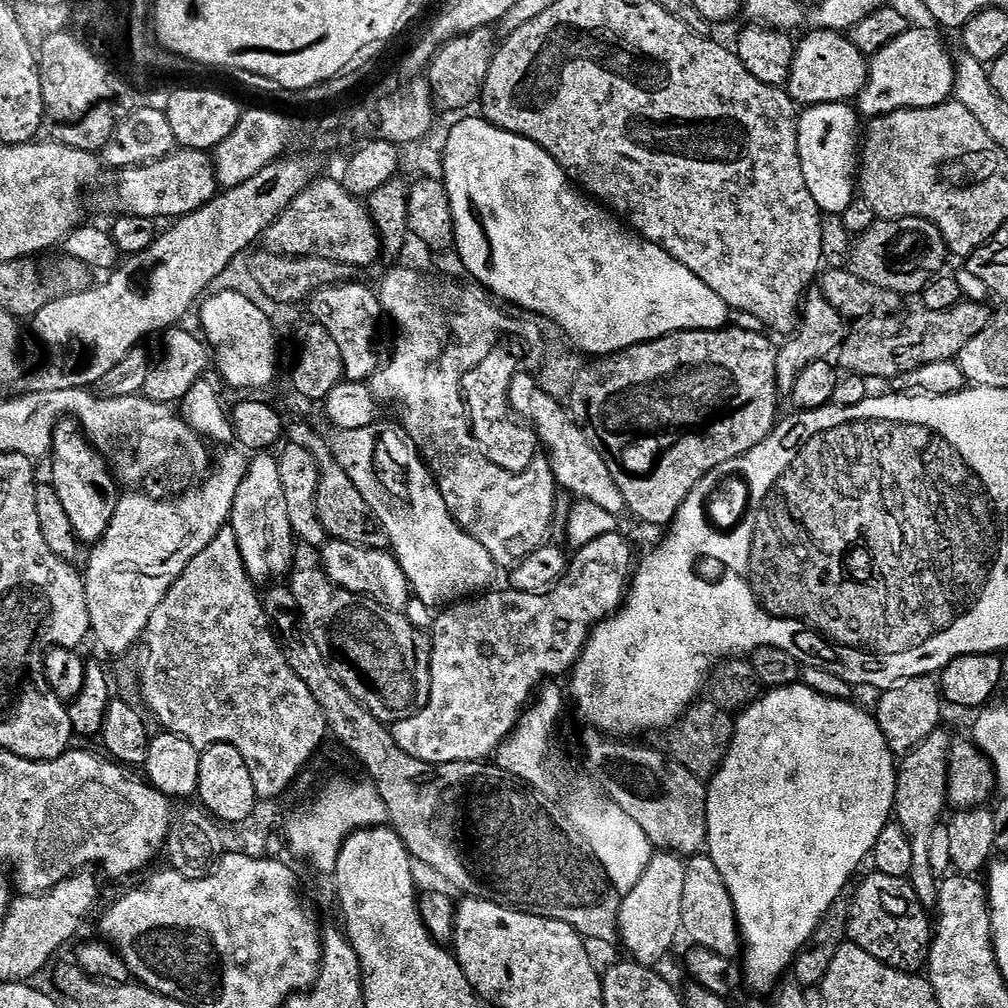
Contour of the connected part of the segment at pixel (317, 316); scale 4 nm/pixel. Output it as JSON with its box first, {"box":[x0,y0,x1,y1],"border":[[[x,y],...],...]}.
{"box":[310,283,382,382],"border":[[[360,283],[333,284],[331,288],[320,288],[313,292],[310,297],[311,319],[326,330],[330,330],[330,338],[338,342],[338,350],[342,350],[344,380],[368,382],[382,366],[375,342],[376,335],[380,332],[382,309],[379,295]]]}

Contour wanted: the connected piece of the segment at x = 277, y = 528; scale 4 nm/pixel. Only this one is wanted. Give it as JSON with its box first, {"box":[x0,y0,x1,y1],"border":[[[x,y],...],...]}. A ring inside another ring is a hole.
{"box":[230,454,294,582],"border":[[[256,454],[251,457],[248,473],[242,478],[232,507],[230,527],[238,538],[244,568],[253,582],[275,581],[289,575],[292,567],[294,535],[287,517],[280,466],[275,455]]]}

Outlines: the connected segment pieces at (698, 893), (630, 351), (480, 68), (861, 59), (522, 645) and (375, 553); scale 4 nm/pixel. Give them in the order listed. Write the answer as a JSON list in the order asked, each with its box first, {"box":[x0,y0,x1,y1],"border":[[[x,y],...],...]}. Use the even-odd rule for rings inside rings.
[{"box":[680,854,742,958],"border":[[[706,854],[694,855],[687,861],[680,926],[683,935],[688,935],[697,948],[705,948],[729,958],[741,955],[742,941],[734,902],[730,898],[730,892],[726,890],[726,882],[722,882],[722,874],[718,874],[718,866],[714,866],[714,862]]]},{"box":[570,326,778,525],"border":[[[725,326],[716,332],[675,332],[669,336],[628,348],[624,352],[616,352],[612,356],[596,358],[585,363],[584,369],[578,374],[570,397],[570,415],[582,430],[582,434],[586,434],[590,446],[598,450],[602,462],[606,462],[606,470],[610,470],[610,478],[614,478],[618,490],[622,490],[624,506],[629,513],[633,512],[638,519],[645,520],[648,524],[671,525],[672,519],[676,517],[676,511],[682,506],[690,490],[698,486],[703,476],[734,458],[746,455],[770,435],[778,421],[778,414],[776,414],[778,393],[775,386],[778,348],[766,337],[764,332],[747,332],[731,326]]]},{"box":[426,28,498,113],"border":[[[483,28],[465,36],[456,36],[433,56],[426,69],[426,76],[434,93],[435,107],[441,113],[463,113],[468,110],[463,108],[470,107],[475,100],[477,103],[483,97],[486,74],[490,74],[492,58],[498,47],[498,40],[495,40],[492,34],[492,28]]]},{"box":[786,30,869,105],"border":[[[827,30],[809,31],[804,41],[796,44],[796,57],[788,75],[786,91],[797,105],[843,104],[859,97],[868,85],[869,61],[847,35]]]},{"box":[390,531,634,764],"border":[[[619,531],[602,534],[602,538],[594,538],[592,544],[585,544],[577,551],[580,553],[576,560],[574,556],[574,562],[569,563],[566,573],[567,579],[573,580],[572,588],[568,582],[564,582],[547,594],[488,590],[475,598],[465,598],[445,607],[430,631],[432,685],[428,704],[408,720],[391,725],[390,731],[397,746],[410,758],[427,764],[487,761],[516,729],[516,723],[533,699],[538,685],[549,678],[560,678],[556,676],[563,672],[564,675],[571,673],[593,628],[624,603],[625,593],[634,575],[634,560],[632,564],[632,548],[620,535]],[[603,564],[605,586],[620,591],[613,594],[613,601],[604,600],[603,590],[592,585],[592,568],[600,568]]]},{"box":[322,540,412,613],"border":[[[332,540],[322,550],[322,566],[326,575],[341,591],[368,598],[383,611],[403,613],[412,600],[411,588],[400,563],[387,549]]]}]

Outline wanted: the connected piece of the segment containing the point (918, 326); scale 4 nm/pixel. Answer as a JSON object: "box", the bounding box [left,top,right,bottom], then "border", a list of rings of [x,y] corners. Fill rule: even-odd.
{"box":[838,302,994,382],"border":[[[963,302],[945,312],[905,311],[903,314],[868,318],[863,321],[861,332],[853,331],[840,345],[838,357],[849,368],[849,373],[883,382],[930,363],[955,361],[966,344],[986,330],[994,315],[993,309],[988,308],[983,303]]]}

